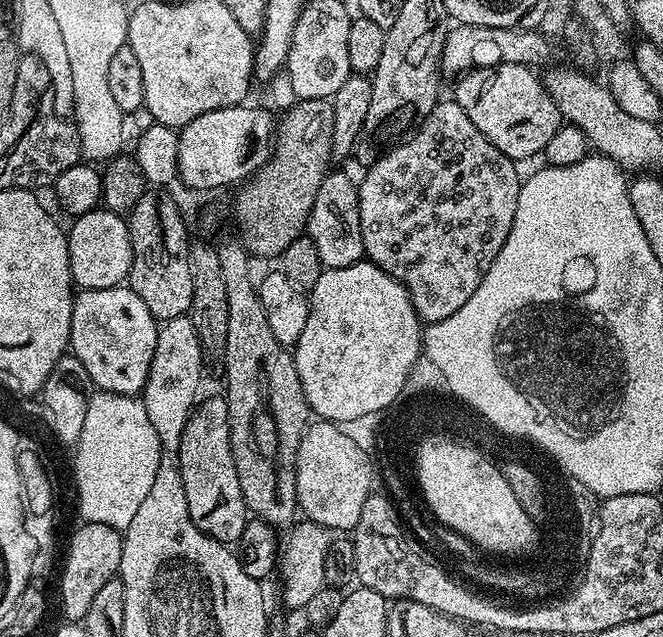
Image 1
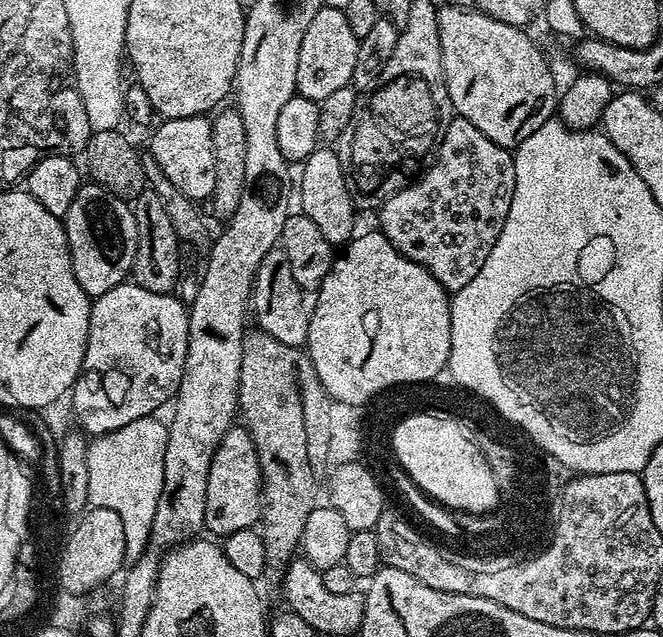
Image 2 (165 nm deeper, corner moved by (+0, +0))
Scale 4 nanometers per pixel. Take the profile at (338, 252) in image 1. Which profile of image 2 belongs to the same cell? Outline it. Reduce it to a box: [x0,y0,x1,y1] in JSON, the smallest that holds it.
[298,146,358,246]

